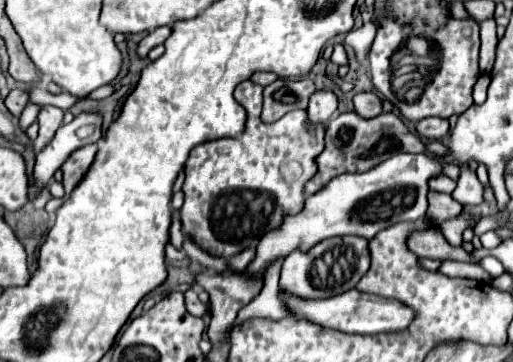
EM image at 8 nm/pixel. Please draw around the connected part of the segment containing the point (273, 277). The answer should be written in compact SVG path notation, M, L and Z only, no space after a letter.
M278 258L276 262L270 262L264 268L264 288L260 290L260 294L256 298L250 300L250 304L246 304L238 318L236 324L244 322L246 318L286 318L288 310L284 308L284 304L278 298L278 278L280 278L280 266L282 266L284 258Z

